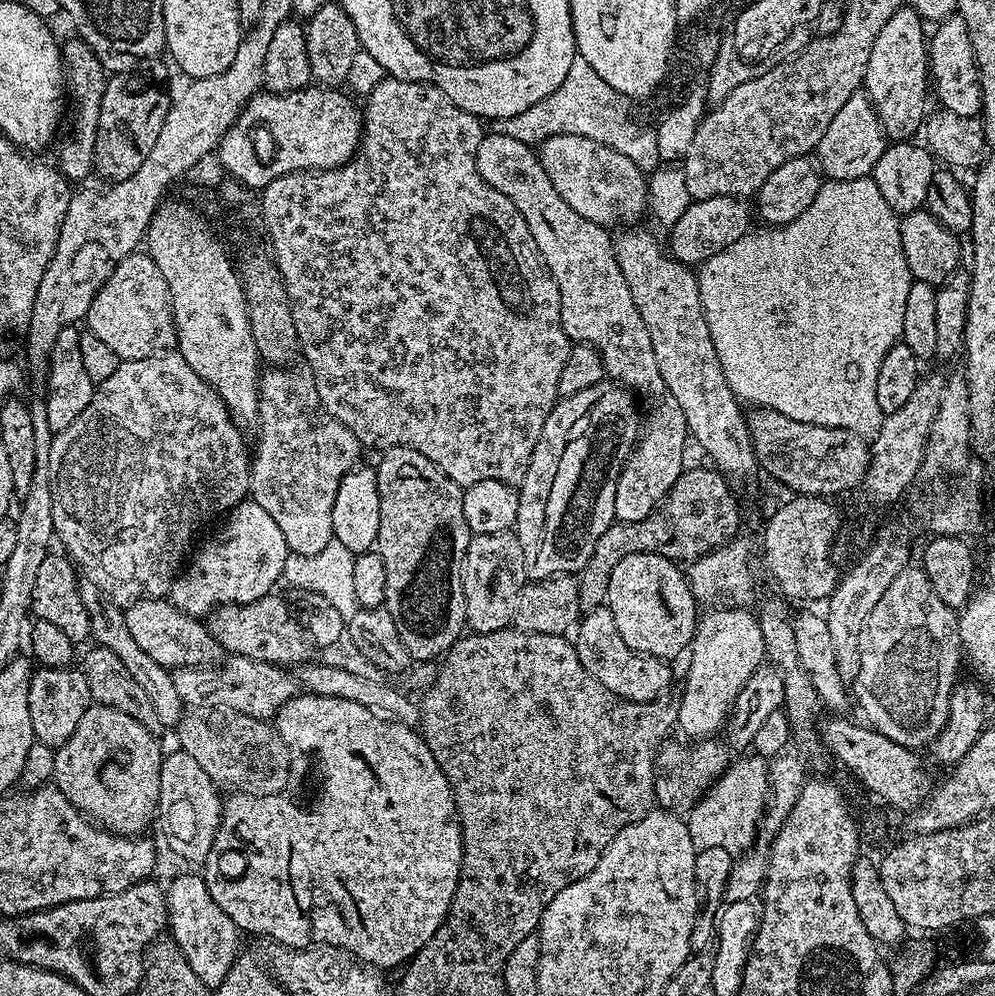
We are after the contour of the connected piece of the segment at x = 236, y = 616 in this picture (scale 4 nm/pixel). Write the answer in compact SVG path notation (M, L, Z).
M269 594L249 604L221 604L211 613L207 626L225 653L279 666L299 666L309 659L310 640L303 623L276 595Z

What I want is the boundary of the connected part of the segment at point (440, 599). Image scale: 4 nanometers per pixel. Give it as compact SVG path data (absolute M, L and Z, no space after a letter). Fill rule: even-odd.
M390 448L381 456L384 457L380 464L375 465L380 521L374 548L380 553L382 562L386 562L386 594L383 607L387 608L390 618L394 618L394 626L398 626L398 634L402 634L402 642L412 655L413 661L435 661L461 639L466 628L464 559L473 535L470 526L466 526L466 510L462 510L464 494L461 485L455 484L443 470L434 466L430 458L418 454L418 450Z

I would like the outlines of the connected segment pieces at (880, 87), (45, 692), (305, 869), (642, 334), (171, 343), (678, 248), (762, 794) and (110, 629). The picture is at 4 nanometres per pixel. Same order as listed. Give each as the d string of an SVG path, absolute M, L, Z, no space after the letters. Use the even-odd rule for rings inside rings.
M900 7L879 31L866 64L862 88L876 108L885 137L892 142L911 141L926 120L924 95L930 92L930 57L923 27L915 8Z
M37 667L29 680L30 726L35 739L50 749L60 748L74 734L78 722L82 722L82 714L86 714L92 703L90 686L79 667Z
M297 694L277 710L274 726L287 736L287 741L283 745L285 749L309 760L308 776L316 789L313 790L312 797L293 816L272 816L272 808L264 804L266 800L263 795L229 795L222 804L220 829L214 838L214 846L208 859L202 864L202 875L210 895L214 897L214 902L218 902L218 906L222 906L222 910L226 910L226 914L230 914L241 933L253 932L256 936L269 936L270 939L277 940L277 945L285 948L324 945L341 948L355 956L359 963L377 970L396 967L399 969L407 965L408 961L418 954L418 950L422 950L422 946L426 946L426 942L434 938L434 934L448 917L460 877L464 843L460 815L456 812L454 794L450 790L450 782L446 782L446 774L442 774L438 762L434 762L434 754L430 754L423 735L415 727L385 720L383 715L346 698Z
M489 131L480 139L476 165L478 174L482 174L482 178L486 178L490 186L494 186L494 190L506 194L506 198L510 198L510 202L518 206L518 214L522 214L532 235L532 241L536 243L540 257L543 258L544 265L548 267L548 273L556 279L557 288L560 291L560 321L569 341L591 344L602 358L605 373L615 383L629 390L635 390L637 393L638 391L645 392L652 399L648 416L646 412L646 423L642 428L643 435L637 439L635 448L624 461L624 468L620 472L614 490L616 520L638 522L660 505L660 501L666 498L674 482L678 482L678 478L686 471L684 443L689 443L690 435L681 406L678 406L678 402L668 392L666 382L662 380L662 375L658 372L650 335L647 334L646 325L638 314L630 289L622 276L622 270L619 269L618 258L615 257L613 237L609 229L582 218L582 214L574 214L574 210L566 206L562 194L558 194L558 190L554 190L554 185L550 183L550 178L546 178L546 170L542 170L542 162L534 151L533 145L523 144L516 138L508 138L504 134Z
M137 250L122 258L110 274L108 281L98 290L94 302L86 317L87 331L98 334L114 354L123 362L126 360L141 360L147 356L155 356L165 350L176 348L176 323L172 317L172 299L166 286L166 278L162 278L162 270L153 262L147 251Z
M715 196L705 200L692 200L688 209L671 224L666 241L667 251L671 257L689 266L699 266L714 254L734 246L753 227L754 212L747 199L739 196ZM752 224L752 225L751 225Z
M753 759L729 763L711 790L687 813L690 838L698 850L722 846L727 852L744 854L755 845L752 843L757 843L758 829L768 802L768 770L763 759Z
M81 583L80 593L82 594L82 606L86 606L90 617L91 639L99 647L114 650L114 654L118 654L118 658L122 658L122 666L126 666L126 670L133 676L134 682L138 682L138 686L142 686L142 690L146 690L146 698L150 698L154 710L158 714L160 725L168 730L175 729L181 716L185 715L186 707L182 698L178 696L171 671L163 668L158 662L154 662L154 658L150 658L150 654L146 654L142 650L142 646L138 646L138 642L134 642L134 638L126 626L126 618L121 605L113 604L97 584Z

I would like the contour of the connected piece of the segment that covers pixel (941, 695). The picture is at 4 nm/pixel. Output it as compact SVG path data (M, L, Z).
M915 566L904 568L902 570L902 574L898 574L898 578L894 578L894 582L890 582L890 587L886 589L886 594L882 594L882 598L878 598L878 606L874 606L874 610L870 614L870 618L866 618L866 626L862 626L862 634L858 638L858 654L860 655L860 661L858 662L858 674L856 675L855 680L851 681L850 692L851 695L854 697L855 703L857 700L857 702L860 703L861 710L864 711L865 718L863 717L863 719L867 721L867 723L871 725L871 727L875 728L876 731L882 733L886 738L890 738L890 741L896 742L896 744L900 744L906 748L920 750L922 749L920 748L922 746L924 746L924 748L929 747L932 741L935 740L936 736L939 735L940 731L943 730L943 728L946 726L947 718L950 714L950 702L952 692L955 691L958 685L958 678L956 678L956 675L959 674L960 668L962 670L962 653L959 638L959 624L960 622L957 613L950 606L946 606L946 602L942 602L942 598L938 598L938 594L934 594L934 586L930 586L930 582L926 578L924 569L920 566L916 566L916 568Z

